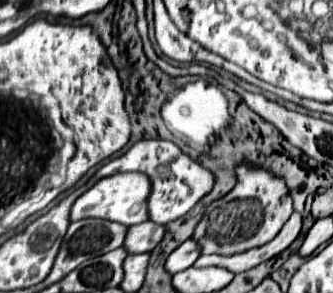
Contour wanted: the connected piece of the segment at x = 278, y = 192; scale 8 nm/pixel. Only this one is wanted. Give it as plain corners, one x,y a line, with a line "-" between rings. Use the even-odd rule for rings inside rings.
240,161
234,167
236,185
224,197
204,207
204,219
196,223
192,239
200,247
200,255
236,255
272,241
292,215
292,197
282,177
266,167

